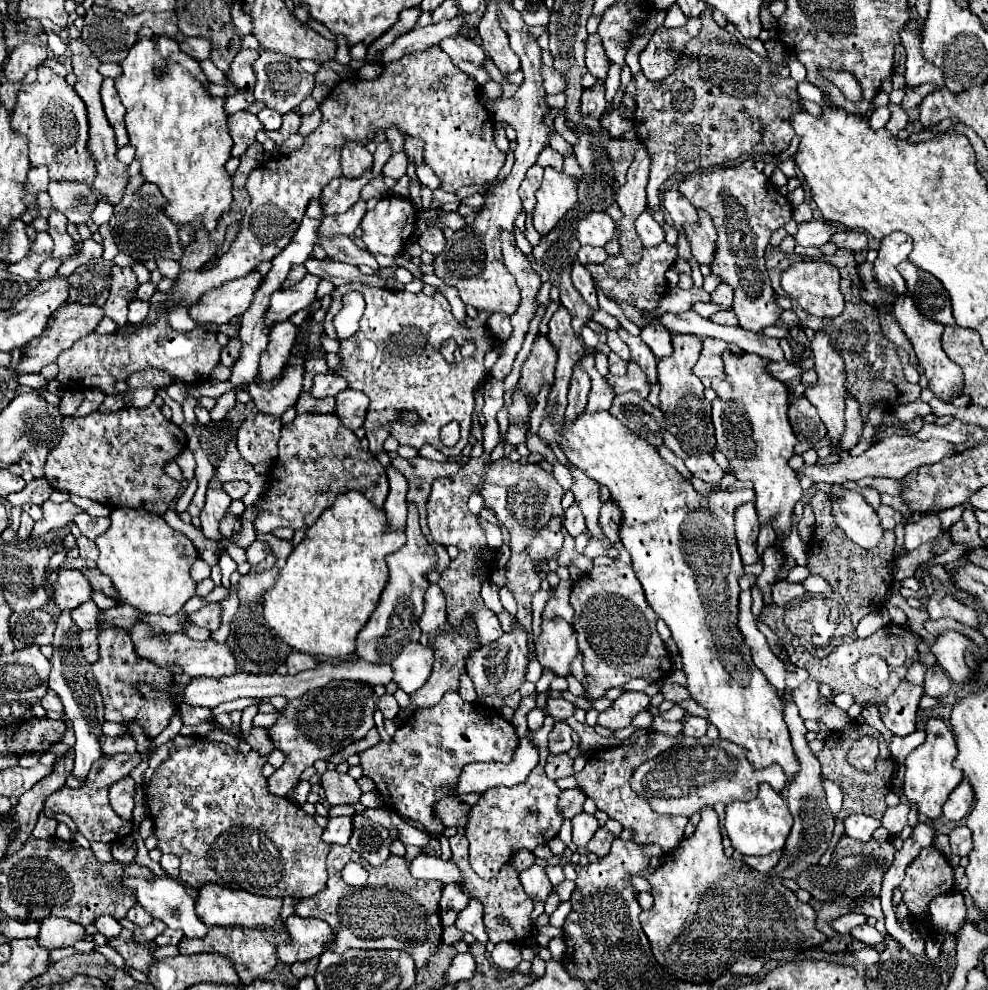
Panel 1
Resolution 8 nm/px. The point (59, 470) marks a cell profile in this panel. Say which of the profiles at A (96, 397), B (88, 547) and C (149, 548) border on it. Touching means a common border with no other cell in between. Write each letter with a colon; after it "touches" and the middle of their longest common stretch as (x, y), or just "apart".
A: touches (86, 414)
B: apart
C: touches (139, 508)

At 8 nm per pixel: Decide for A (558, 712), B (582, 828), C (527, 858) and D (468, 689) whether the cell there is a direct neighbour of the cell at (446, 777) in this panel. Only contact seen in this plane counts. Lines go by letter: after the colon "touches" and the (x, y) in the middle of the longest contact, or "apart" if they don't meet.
A: apart
B: apart
C: apart
D: touches (466, 700)

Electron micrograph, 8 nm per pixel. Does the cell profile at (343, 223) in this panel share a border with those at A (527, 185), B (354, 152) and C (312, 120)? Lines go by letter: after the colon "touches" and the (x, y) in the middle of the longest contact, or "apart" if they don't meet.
A: apart
B: apart
C: apart

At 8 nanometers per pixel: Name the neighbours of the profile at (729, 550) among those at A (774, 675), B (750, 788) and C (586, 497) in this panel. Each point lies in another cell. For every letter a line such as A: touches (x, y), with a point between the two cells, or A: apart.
A: touches (750, 652)
B: touches (749, 761)
C: touches (585, 473)

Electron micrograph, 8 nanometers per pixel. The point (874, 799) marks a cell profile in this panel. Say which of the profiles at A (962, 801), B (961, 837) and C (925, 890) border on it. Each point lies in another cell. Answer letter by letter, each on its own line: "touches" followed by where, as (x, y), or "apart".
A: apart
B: apart
C: apart

